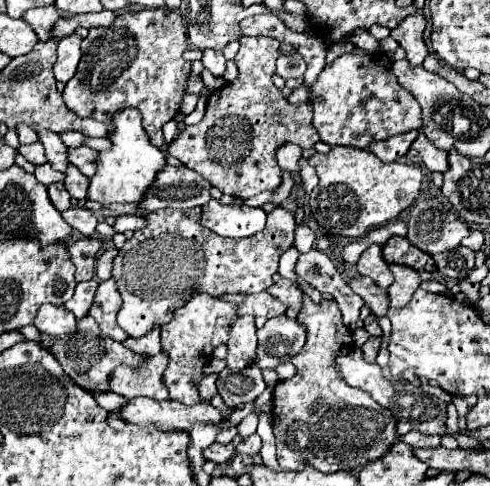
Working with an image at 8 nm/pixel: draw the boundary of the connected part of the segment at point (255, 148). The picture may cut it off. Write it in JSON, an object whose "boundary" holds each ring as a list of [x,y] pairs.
{"boundary":[[[241,36],[239,42],[241,42],[241,48],[235,56],[235,64],[239,70],[237,78],[233,82],[227,82],[223,88],[215,90],[207,98],[207,112],[203,120],[195,126],[187,126],[167,146],[167,152],[173,158],[179,158],[187,168],[199,172],[203,178],[211,182],[211,186],[219,188],[223,194],[245,200],[263,190],[275,190],[281,184],[281,172],[275,160],[275,150],[279,146],[283,146],[285,142],[291,142],[302,149],[313,148],[315,142],[319,140],[319,134],[311,124],[311,118],[313,118],[311,102],[289,104],[283,92],[273,84],[275,60],[279,58],[279,42],[275,38],[265,38],[265,36],[249,36],[249,38]]]}

